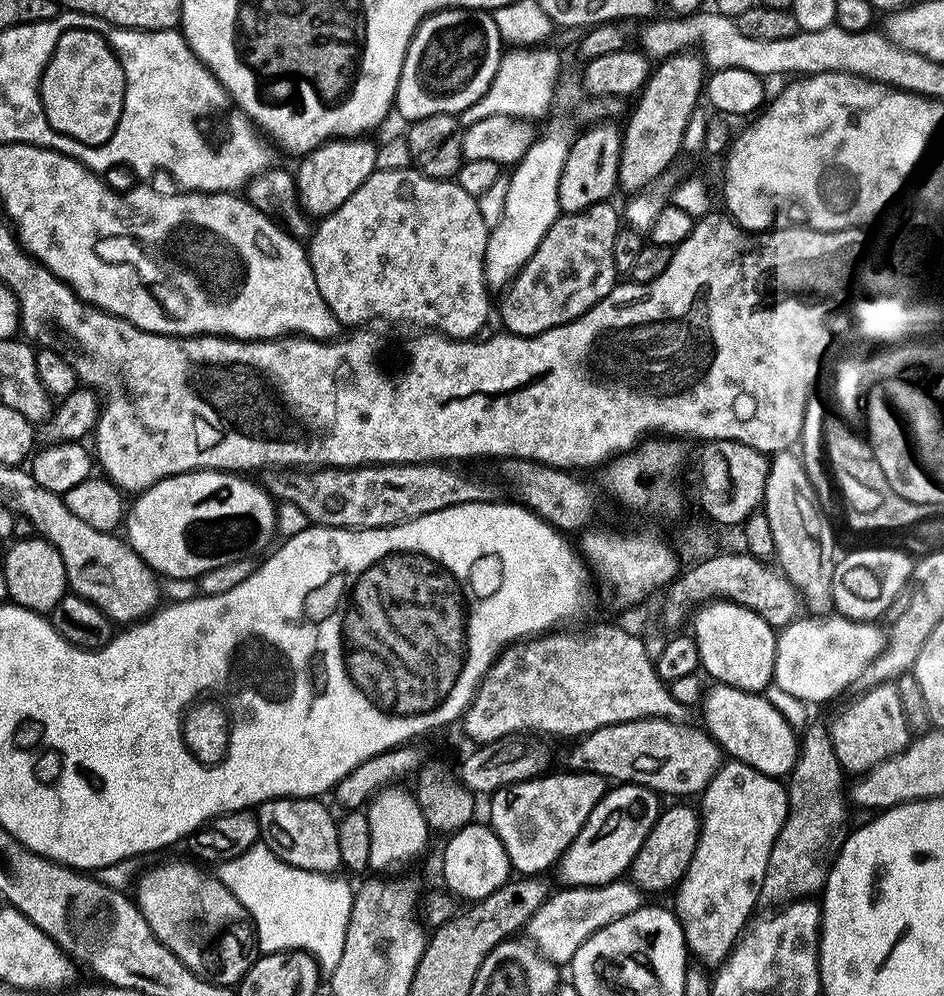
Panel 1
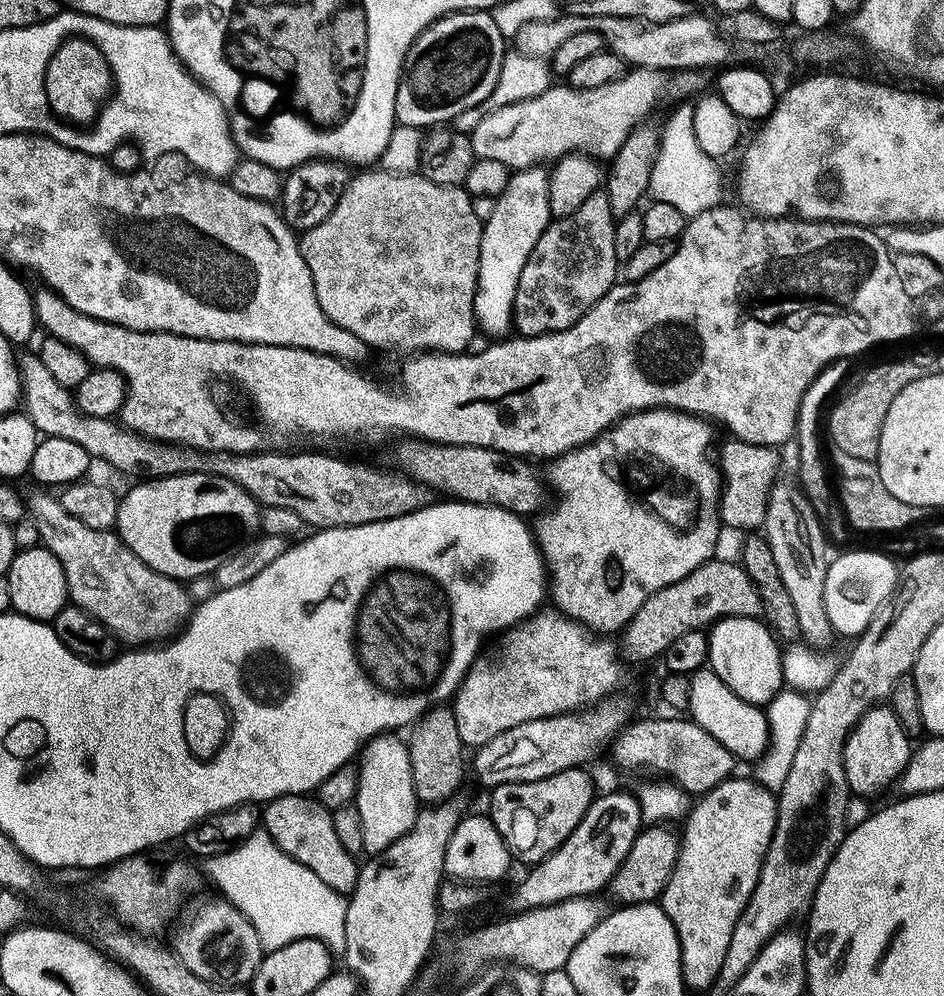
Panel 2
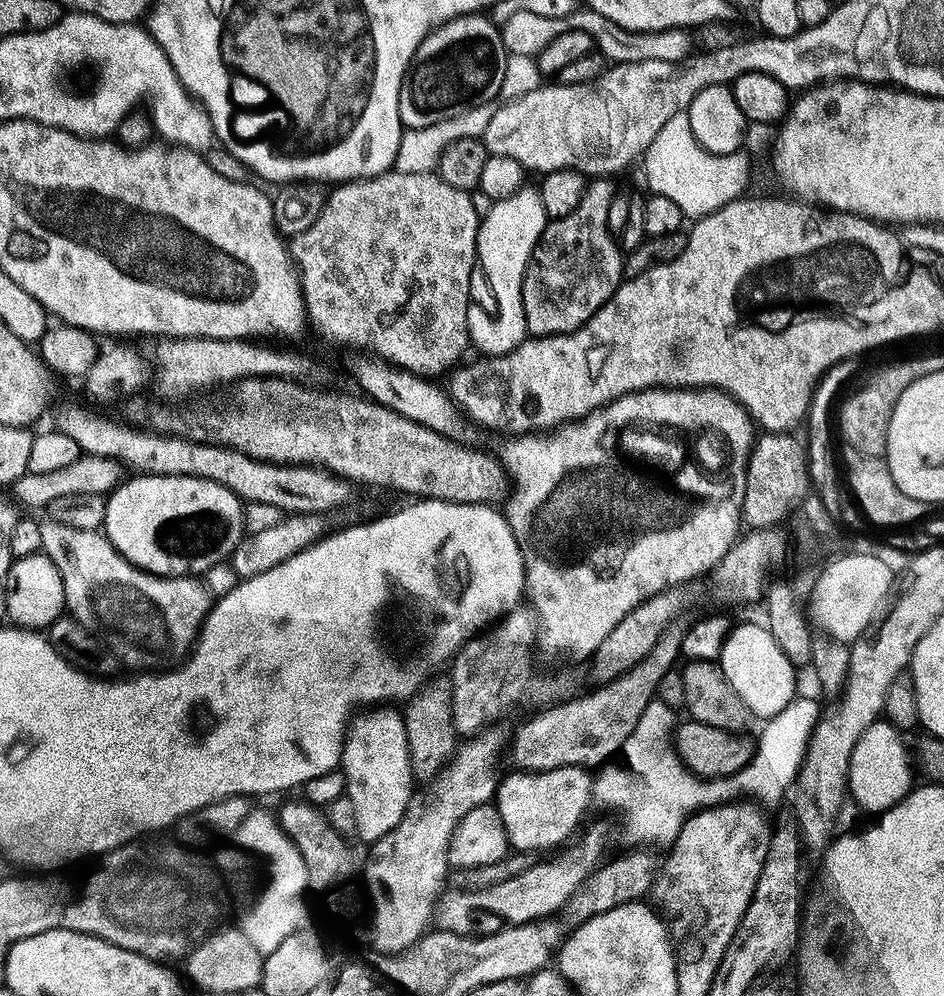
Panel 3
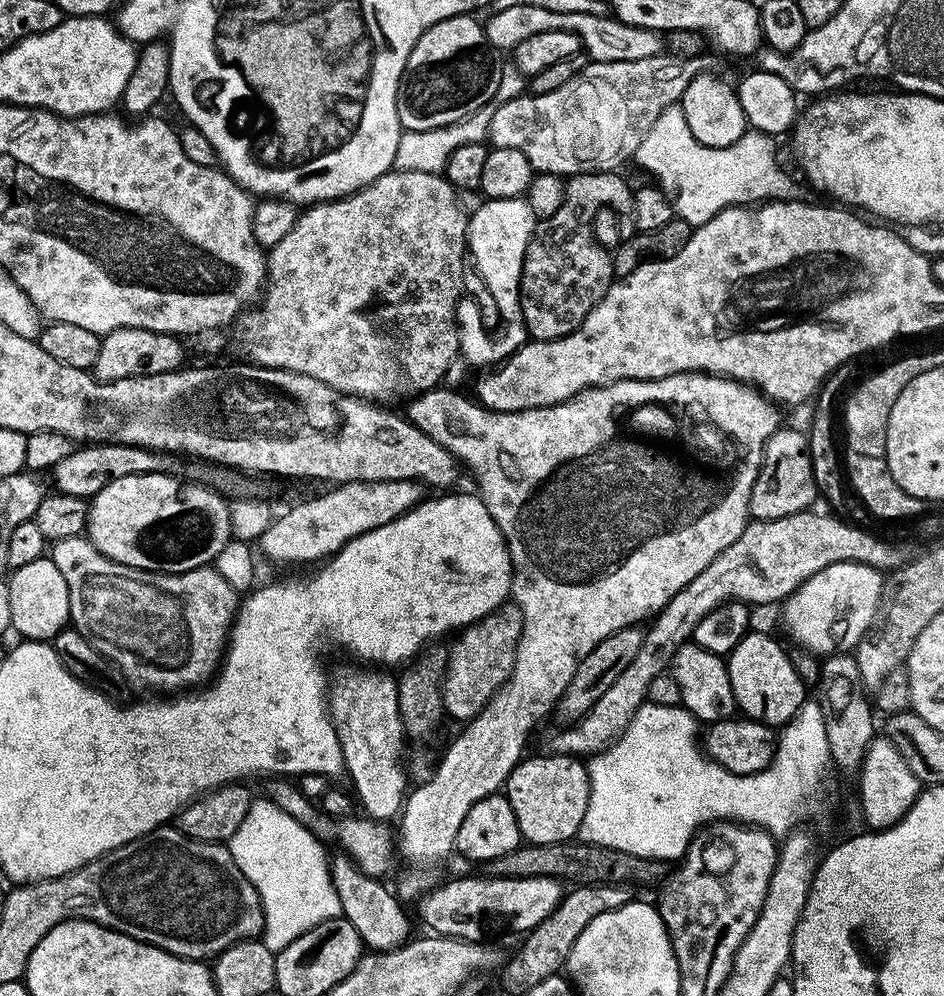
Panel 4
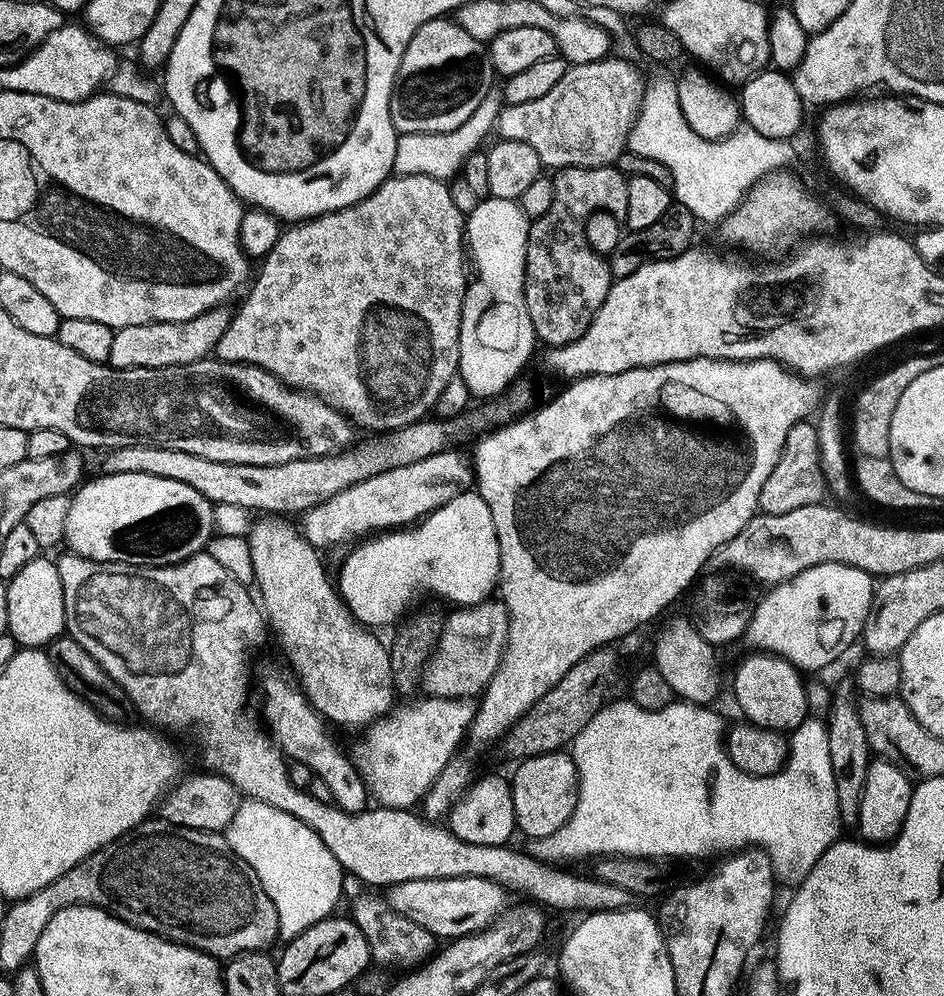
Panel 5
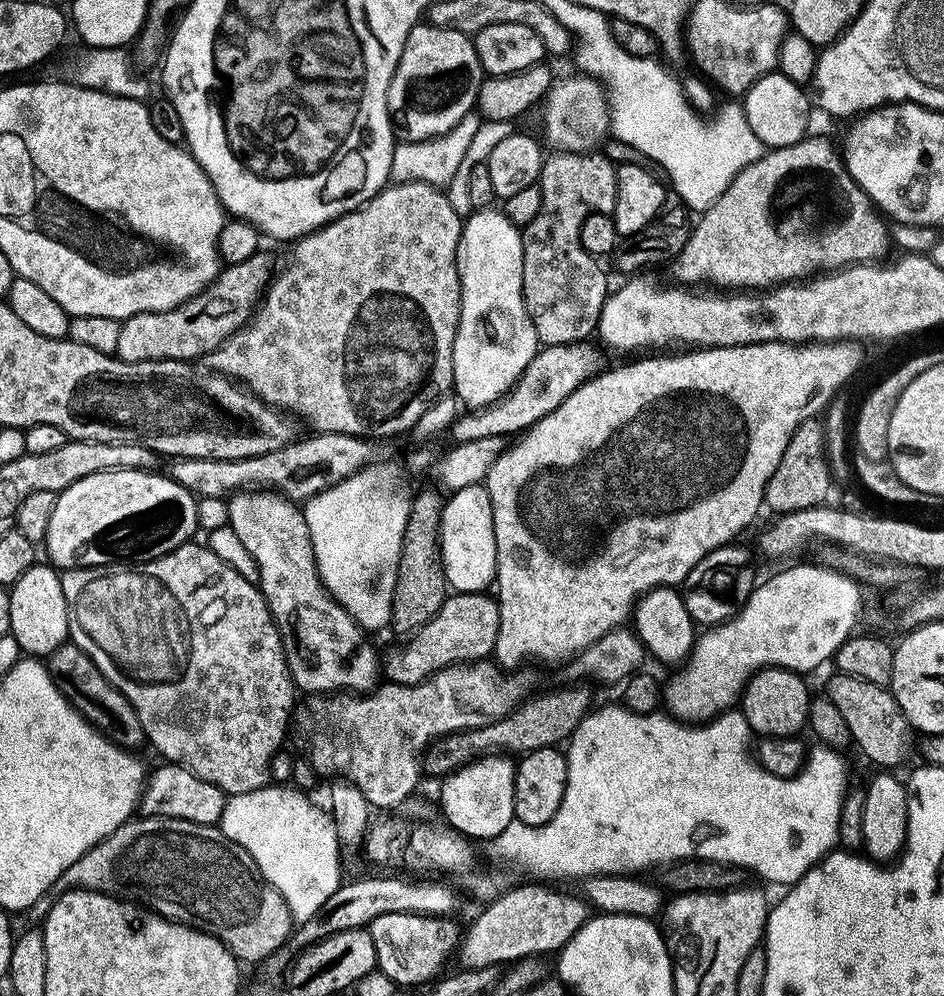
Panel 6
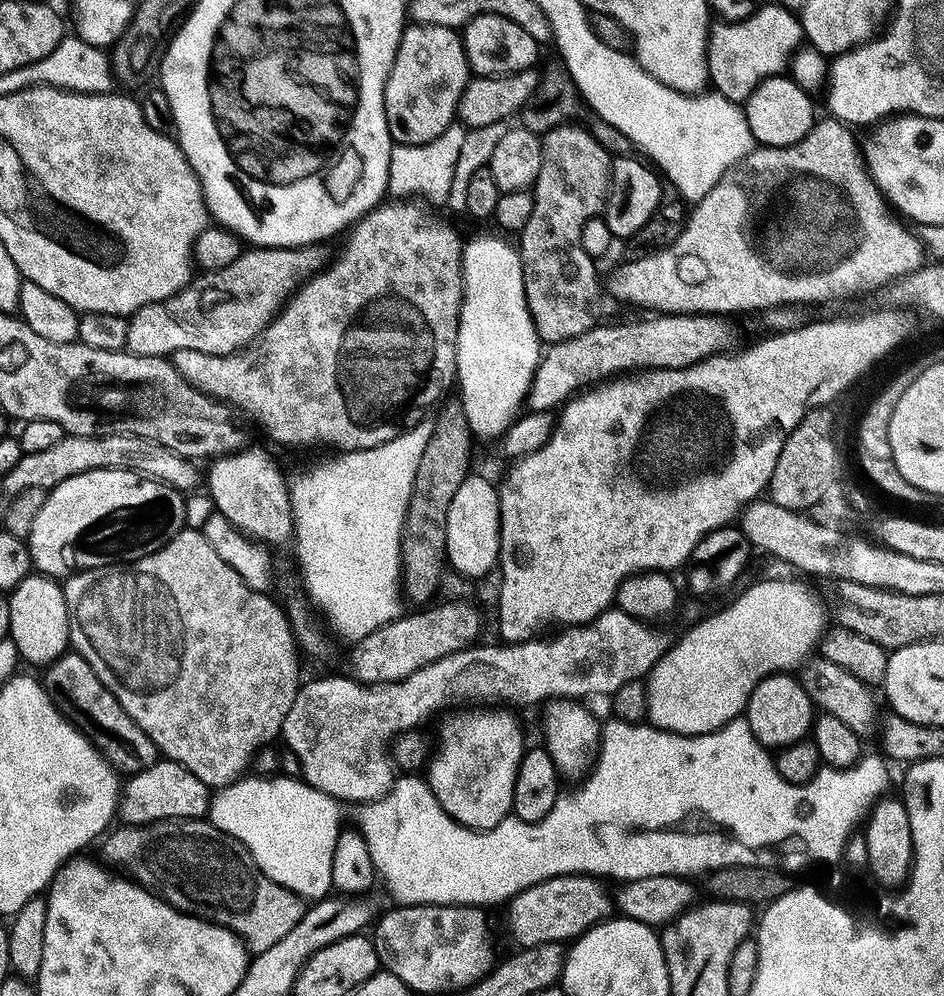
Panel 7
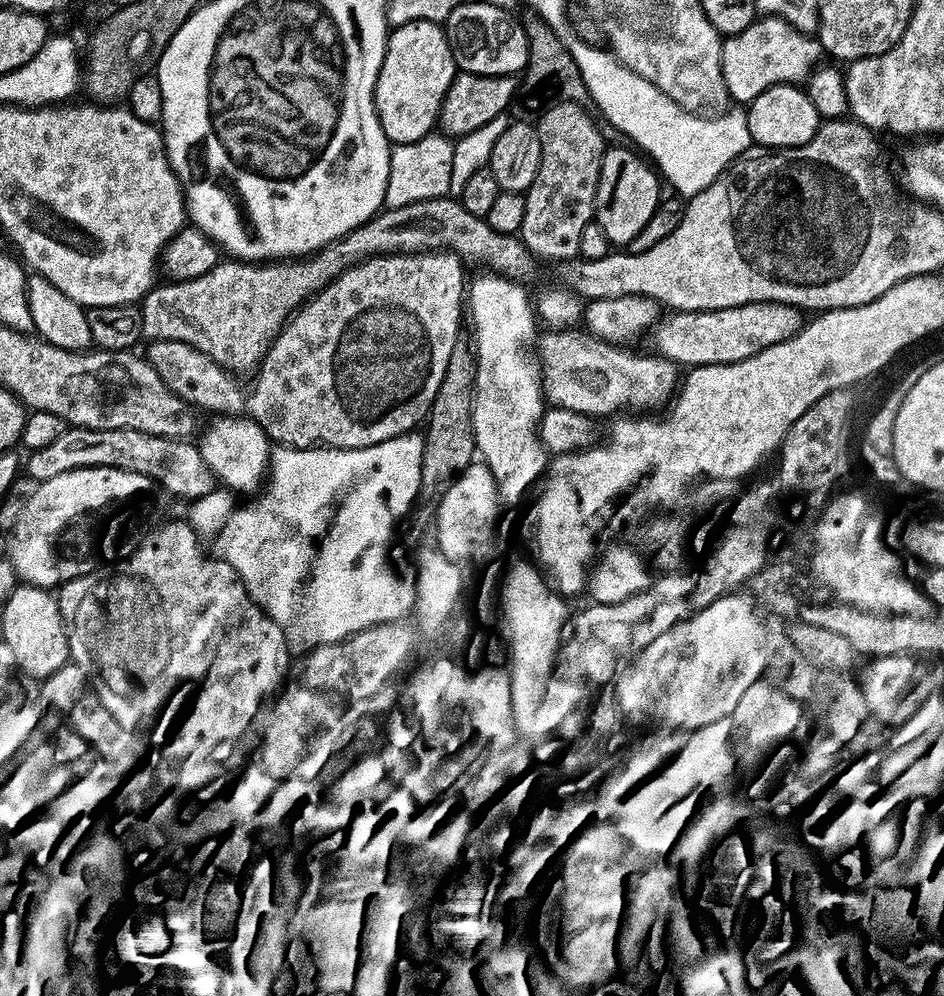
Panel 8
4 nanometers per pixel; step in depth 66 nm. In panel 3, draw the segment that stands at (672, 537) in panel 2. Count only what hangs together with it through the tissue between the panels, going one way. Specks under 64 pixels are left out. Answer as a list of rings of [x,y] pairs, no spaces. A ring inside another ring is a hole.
[[[648,388],[644,392],[632,392],[629,396],[621,398],[621,400],[611,400],[604,407],[598,408],[595,412],[590,413],[589,416],[584,416],[581,420],[571,421],[555,430],[548,430],[543,434],[525,434],[505,439],[505,444],[501,446],[500,452],[498,451],[498,459],[500,465],[508,473],[510,495],[503,501],[502,511],[514,536],[514,542],[518,544],[518,550],[522,554],[526,600],[532,611],[536,613],[536,623],[538,625],[536,644],[538,645],[539,651],[541,648],[548,656],[569,656],[572,660],[587,661],[591,657],[592,652],[598,650],[602,638],[606,638],[606,634],[610,634],[610,630],[614,630],[614,626],[618,626],[618,622],[622,622],[622,618],[626,618],[626,614],[630,614],[630,610],[634,610],[634,606],[638,606],[646,598],[650,598],[667,588],[687,585],[689,582],[692,582],[688,580],[702,575],[703,572],[704,575],[711,573],[712,569],[716,567],[716,563],[732,549],[732,545],[736,543],[738,533],[742,528],[740,506],[744,501],[744,486],[746,484],[744,469],[748,467],[748,455],[751,454],[754,443],[752,428],[754,429],[754,421],[749,416],[748,411],[737,400],[733,400],[727,392],[721,392],[719,390],[693,390],[690,388],[677,388],[675,390],[671,388]]]

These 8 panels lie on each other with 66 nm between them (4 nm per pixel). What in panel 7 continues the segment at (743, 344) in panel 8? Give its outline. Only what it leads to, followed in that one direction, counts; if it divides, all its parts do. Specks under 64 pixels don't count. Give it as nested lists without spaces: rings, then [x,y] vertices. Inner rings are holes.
[[[656,314],[653,317],[653,320],[638,320],[634,324],[600,322],[586,330],[586,334],[578,334],[578,338],[547,345],[528,391],[527,407],[533,412],[552,412],[573,394],[613,374],[629,373],[626,371],[630,368],[688,368],[737,347],[736,332],[724,321],[727,319],[723,315]]]

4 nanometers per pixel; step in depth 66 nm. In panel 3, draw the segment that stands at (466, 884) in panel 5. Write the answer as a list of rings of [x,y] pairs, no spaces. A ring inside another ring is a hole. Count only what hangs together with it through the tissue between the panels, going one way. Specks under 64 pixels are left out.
[[[600,820],[588,829],[577,844],[569,843],[568,850],[554,860],[541,859],[532,869],[516,878],[509,878],[488,889],[473,892],[445,891],[434,913],[439,927],[459,936],[489,936],[513,924],[531,924],[534,920],[552,918],[563,909],[567,900],[587,883],[590,876],[605,863],[608,851],[618,836],[618,828]]]

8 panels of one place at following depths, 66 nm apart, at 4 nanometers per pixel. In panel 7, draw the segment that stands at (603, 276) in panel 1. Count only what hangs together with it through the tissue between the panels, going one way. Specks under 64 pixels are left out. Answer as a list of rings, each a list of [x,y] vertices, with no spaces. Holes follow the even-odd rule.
[[[561,126],[543,133],[542,166],[538,170],[536,183],[530,191],[534,198],[534,210],[530,213],[530,222],[518,233],[518,251],[520,265],[524,275],[524,293],[538,338],[545,345],[566,342],[586,334],[586,330],[595,328],[598,323],[596,307],[602,296],[602,276],[596,273],[597,261],[586,250],[582,250],[582,226],[590,218],[601,215],[604,200],[608,196],[608,179],[612,173],[613,157],[599,144],[592,140],[588,132],[580,128]]]

